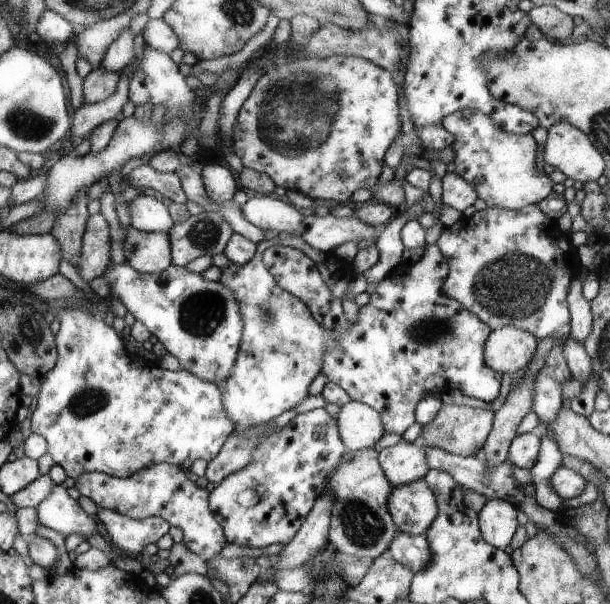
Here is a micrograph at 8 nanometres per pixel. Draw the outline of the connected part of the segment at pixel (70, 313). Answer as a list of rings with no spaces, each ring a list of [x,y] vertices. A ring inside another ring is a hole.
[[[80,308],[75,310],[64,310],[57,315],[60,323],[60,329],[54,340],[58,350],[58,358],[56,364],[51,371],[45,374],[41,382],[39,393],[37,394],[37,407],[31,415],[31,431],[37,435],[43,436],[48,443],[47,453],[51,455],[53,461],[57,465],[63,467],[69,478],[74,480],[79,477],[79,474],[87,472],[101,472],[116,478],[126,478],[131,474],[136,474],[137,471],[143,470],[146,467],[152,466],[155,462],[170,463],[182,465],[185,459],[195,461],[197,458],[211,461],[217,454],[220,453],[224,443],[228,439],[228,435],[236,429],[236,424],[229,417],[227,408],[224,407],[224,396],[217,384],[212,384],[194,376],[187,370],[171,371],[159,367],[155,363],[145,365],[145,360],[141,357],[135,359],[133,355],[129,355],[125,351],[125,343],[121,341],[121,337],[117,335],[117,331],[109,325],[109,322],[97,321],[95,316],[89,314],[86,310],[83,312]]]

